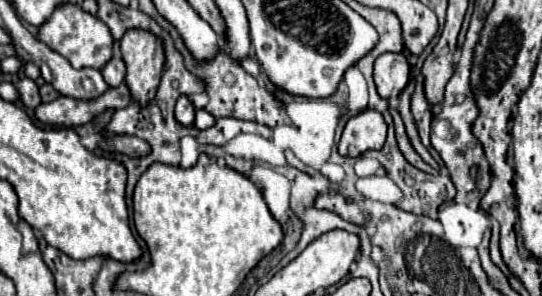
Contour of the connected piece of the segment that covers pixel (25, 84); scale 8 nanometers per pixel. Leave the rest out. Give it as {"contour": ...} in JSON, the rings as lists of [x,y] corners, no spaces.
{"contour":[[[22,78],[22,80],[16,84],[16,88],[18,88],[18,92],[20,92],[22,102],[24,102],[28,108],[36,108],[36,106],[42,104],[42,100],[40,100],[40,92],[38,92],[38,86],[36,86],[34,80],[30,80],[30,78]]]}

